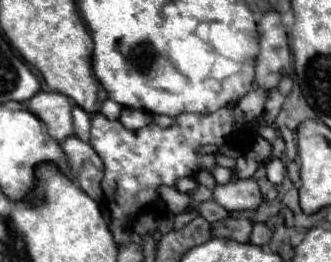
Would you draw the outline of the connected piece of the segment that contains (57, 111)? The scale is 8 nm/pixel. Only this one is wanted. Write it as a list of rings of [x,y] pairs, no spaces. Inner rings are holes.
[[[38,91],[38,95],[28,101],[28,109],[46,123],[48,133],[58,143],[72,135],[72,103],[66,95],[54,91]]]

